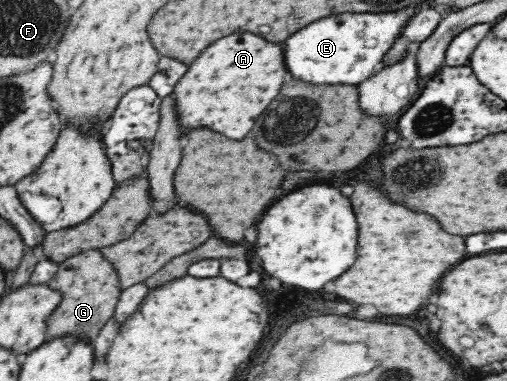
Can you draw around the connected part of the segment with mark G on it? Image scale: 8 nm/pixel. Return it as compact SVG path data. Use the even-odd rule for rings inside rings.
M99 248L83 250L58 263L58 271L47 283L63 295L61 306L47 317L47 339L74 334L78 338L93 342L103 325L114 316L122 291L115 267L103 256Z

